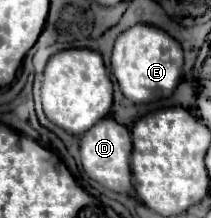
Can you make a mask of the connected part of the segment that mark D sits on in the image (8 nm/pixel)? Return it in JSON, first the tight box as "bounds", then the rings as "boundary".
{"bounds":[80,117,132,193],"boundary":[[[112,117],[100,119],[92,129],[88,129],[80,137],[80,159],[82,159],[82,167],[86,175],[98,181],[102,187],[118,191],[118,193],[128,193],[132,187],[130,151],[132,151],[130,131],[124,125],[116,123]]]}

